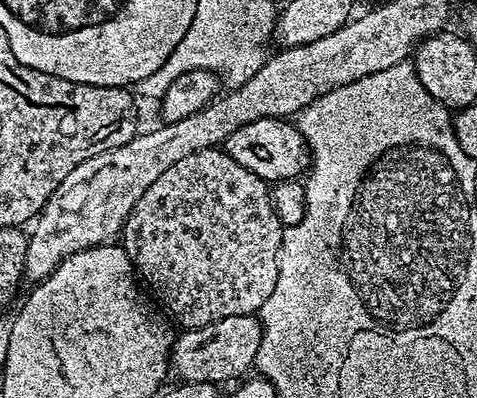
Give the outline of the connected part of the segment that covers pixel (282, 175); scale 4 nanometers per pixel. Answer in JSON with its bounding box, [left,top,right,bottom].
[222,118,311,184]

